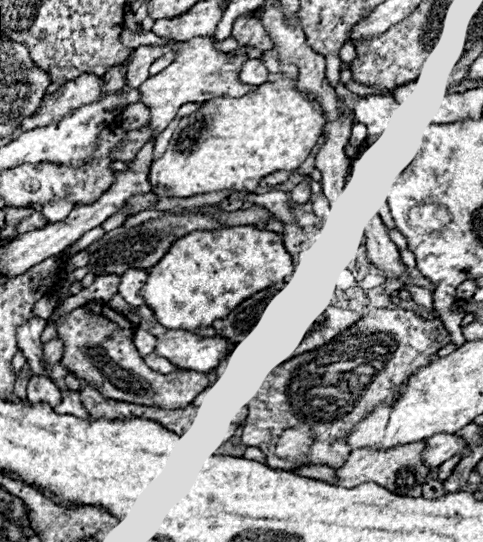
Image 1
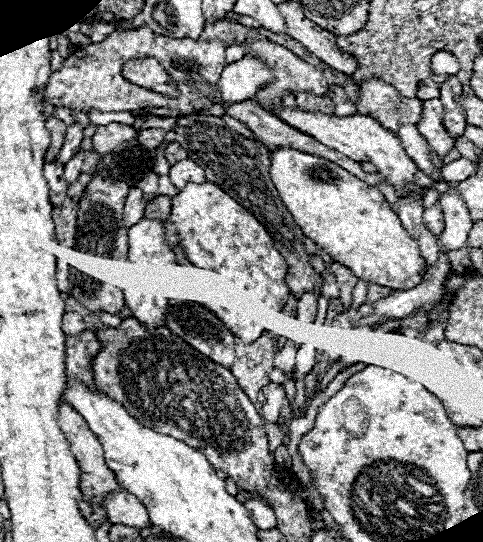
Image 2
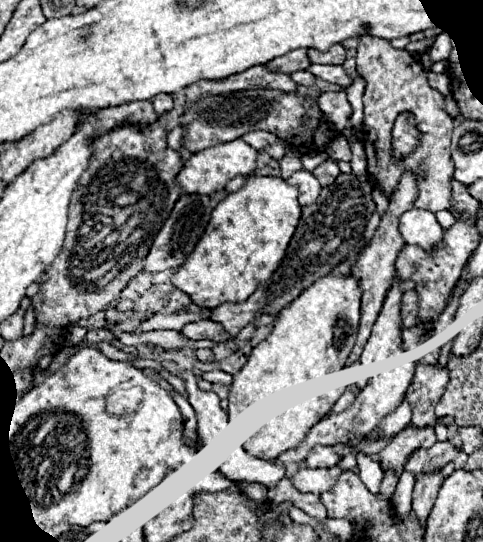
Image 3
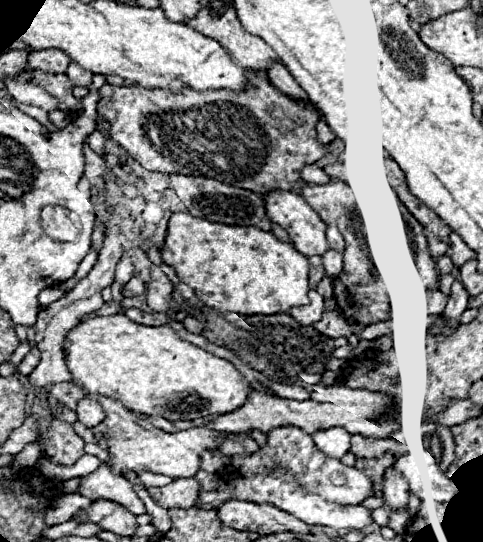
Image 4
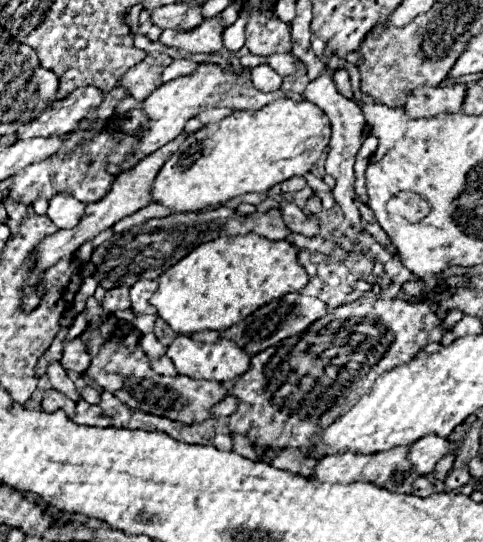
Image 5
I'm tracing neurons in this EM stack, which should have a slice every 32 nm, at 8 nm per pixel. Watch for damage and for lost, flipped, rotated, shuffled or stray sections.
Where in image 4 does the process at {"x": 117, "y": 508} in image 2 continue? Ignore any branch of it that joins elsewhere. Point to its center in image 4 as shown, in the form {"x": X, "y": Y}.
{"x": 179, "y": 7}

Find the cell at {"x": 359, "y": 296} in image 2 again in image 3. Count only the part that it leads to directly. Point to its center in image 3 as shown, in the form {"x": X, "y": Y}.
{"x": 216, "y": 376}

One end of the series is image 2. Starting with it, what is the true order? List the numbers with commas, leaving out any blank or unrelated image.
2, 3, 5, 4, 1

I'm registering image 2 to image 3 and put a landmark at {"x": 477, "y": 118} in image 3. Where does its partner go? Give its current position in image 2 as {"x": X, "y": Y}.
{"x": 143, "y": 2}

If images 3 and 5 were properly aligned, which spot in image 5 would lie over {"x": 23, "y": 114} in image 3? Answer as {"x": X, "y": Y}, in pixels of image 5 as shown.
{"x": 350, "y": 504}

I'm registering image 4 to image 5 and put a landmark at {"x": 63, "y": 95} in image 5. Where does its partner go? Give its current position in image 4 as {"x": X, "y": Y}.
{"x": 252, "y": 532}

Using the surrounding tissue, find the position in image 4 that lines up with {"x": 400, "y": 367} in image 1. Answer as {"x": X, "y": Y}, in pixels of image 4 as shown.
{"x": 157, "y": 98}

